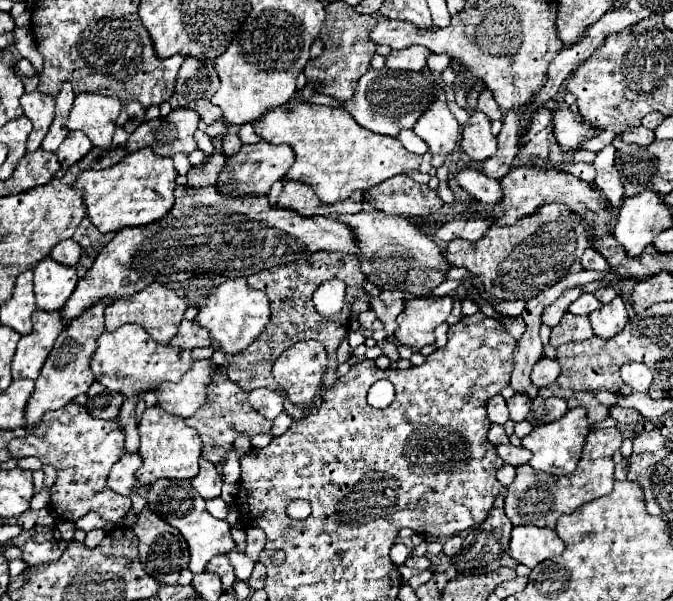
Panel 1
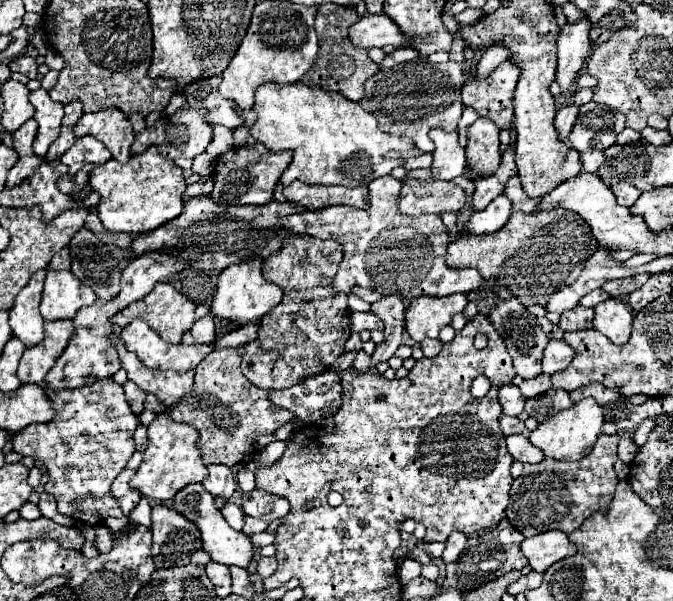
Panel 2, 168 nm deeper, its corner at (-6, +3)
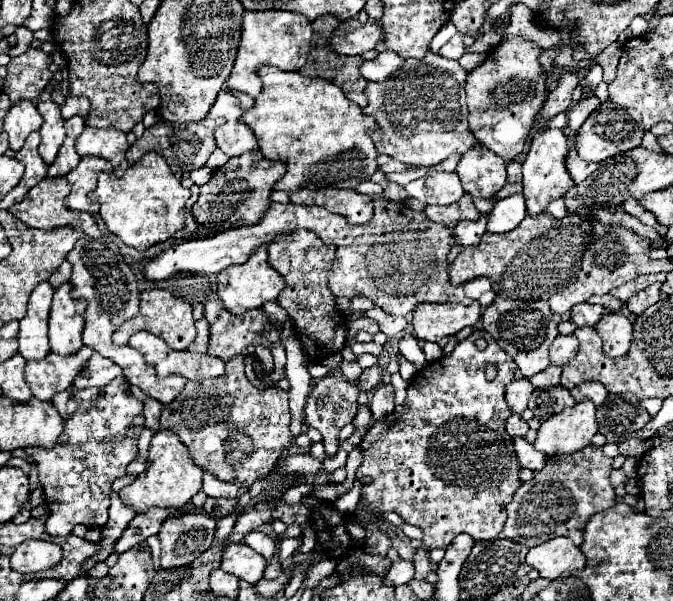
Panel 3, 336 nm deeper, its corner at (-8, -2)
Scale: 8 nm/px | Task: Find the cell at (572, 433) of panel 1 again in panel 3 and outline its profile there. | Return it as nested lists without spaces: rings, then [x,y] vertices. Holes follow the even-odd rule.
[[[584,400],[542,422],[534,448],[546,456],[574,454],[584,450],[596,432],[596,408],[590,400]]]

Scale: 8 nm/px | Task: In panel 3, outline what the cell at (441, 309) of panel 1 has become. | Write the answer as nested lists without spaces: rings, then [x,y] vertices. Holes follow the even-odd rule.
[[[420,304],[414,310],[414,336],[422,342],[440,342],[440,338],[460,332],[464,326],[474,326],[482,314],[482,306],[464,304]]]

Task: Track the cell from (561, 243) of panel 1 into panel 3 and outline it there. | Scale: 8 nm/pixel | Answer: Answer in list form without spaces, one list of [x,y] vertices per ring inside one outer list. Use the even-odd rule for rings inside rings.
[[[538,214],[536,218],[526,216],[512,232],[486,232],[478,246],[464,248],[450,264],[450,282],[462,284],[472,278],[486,276],[490,278],[496,294],[502,298],[548,300],[552,294],[556,294],[556,290],[574,282],[580,270],[580,258],[584,256],[584,250],[590,242],[590,230],[592,228],[588,220],[576,214],[568,214],[560,220],[550,214]]]

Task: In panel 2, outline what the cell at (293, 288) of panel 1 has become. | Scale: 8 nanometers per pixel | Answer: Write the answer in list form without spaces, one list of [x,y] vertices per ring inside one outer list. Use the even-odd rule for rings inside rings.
[[[292,235],[286,245],[278,253],[272,253],[264,265],[262,275],[268,277],[268,281],[282,287],[284,295],[282,301],[270,309],[270,313],[264,315],[262,327],[258,331],[258,339],[244,345],[246,353],[242,357],[242,373],[244,377],[260,387],[260,389],[284,389],[298,381],[304,381],[306,377],[312,377],[314,373],[322,373],[324,367],[334,365],[334,361],[344,351],[344,343],[350,337],[350,311],[346,305],[346,295],[334,293],[332,281],[336,275],[336,269],[342,261],[342,245],[334,239],[314,239],[310,235]]]

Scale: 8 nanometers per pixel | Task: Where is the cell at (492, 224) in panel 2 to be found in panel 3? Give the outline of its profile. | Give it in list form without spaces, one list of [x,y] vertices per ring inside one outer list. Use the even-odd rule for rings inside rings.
[[[514,194],[504,200],[498,200],[494,206],[494,212],[488,214],[488,232],[510,232],[514,230],[526,216],[524,196]]]

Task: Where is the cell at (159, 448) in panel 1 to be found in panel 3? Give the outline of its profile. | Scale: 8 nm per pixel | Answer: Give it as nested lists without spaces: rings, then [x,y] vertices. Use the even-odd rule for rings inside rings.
[[[158,430],[150,442],[148,468],[136,478],[134,484],[122,488],[120,496],[126,504],[134,506],[136,512],[146,512],[150,506],[184,506],[196,492],[202,490],[202,474],[204,470],[192,462],[188,448],[180,442],[180,438],[172,430]]]

